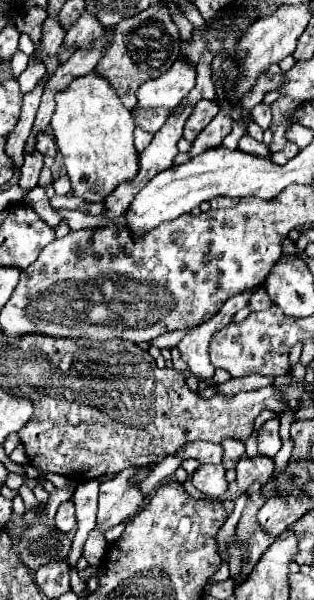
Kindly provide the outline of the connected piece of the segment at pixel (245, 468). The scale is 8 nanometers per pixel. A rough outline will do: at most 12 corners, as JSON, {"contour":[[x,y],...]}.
{"contour":[[264,455],[236,467],[238,489],[244,493],[252,483],[266,485],[274,461]]}

